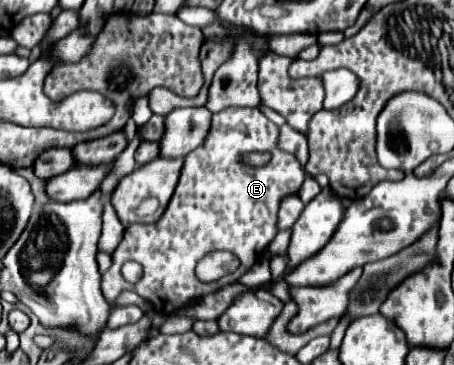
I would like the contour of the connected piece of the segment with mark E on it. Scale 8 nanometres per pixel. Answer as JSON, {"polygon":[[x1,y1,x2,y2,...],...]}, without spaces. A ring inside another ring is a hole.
{"polygon":[[225,107,213,113,207,139,183,161,177,189,163,217,151,225,125,229,123,241,113,253,113,265,103,273,101,287,107,301,113,303,123,291,135,291,151,301,157,311,173,315,197,297,209,295,249,271,277,235,275,223,281,201,297,195,305,179,299,161,277,149,277,135,279,127,255,107],[259,151,271,151,267,165,251,167,243,163,245,155],[217,249,231,251,241,265,227,277,203,283,195,275,195,265,205,253],[127,261,137,261,143,267,143,277,137,283,129,283,121,275,121,265]]}

